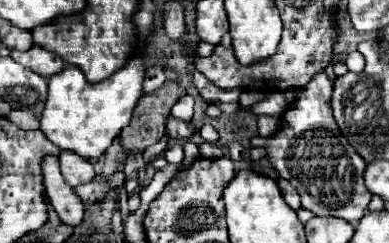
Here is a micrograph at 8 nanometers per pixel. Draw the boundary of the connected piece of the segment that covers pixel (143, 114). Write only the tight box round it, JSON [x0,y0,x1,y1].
[121,81,185,153]

